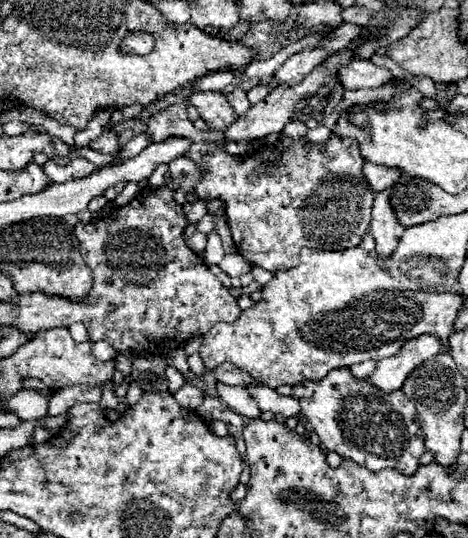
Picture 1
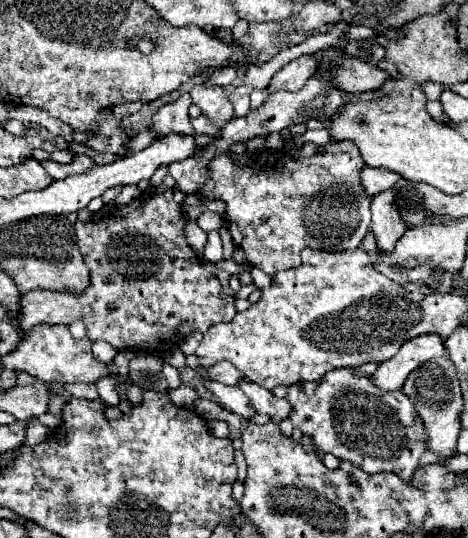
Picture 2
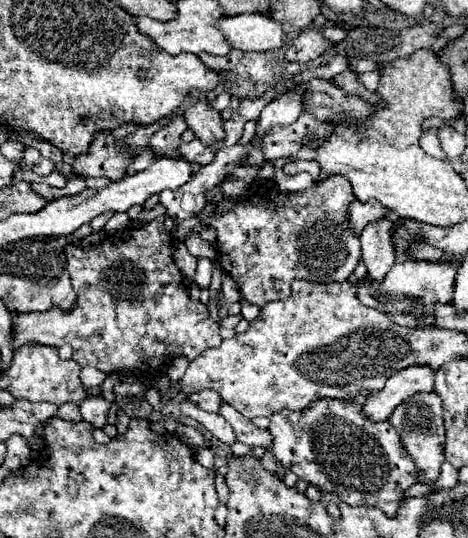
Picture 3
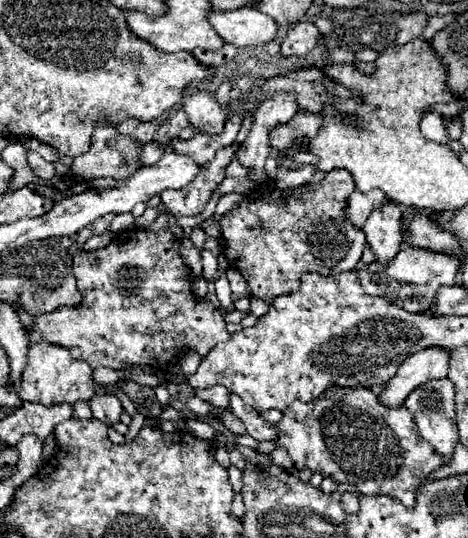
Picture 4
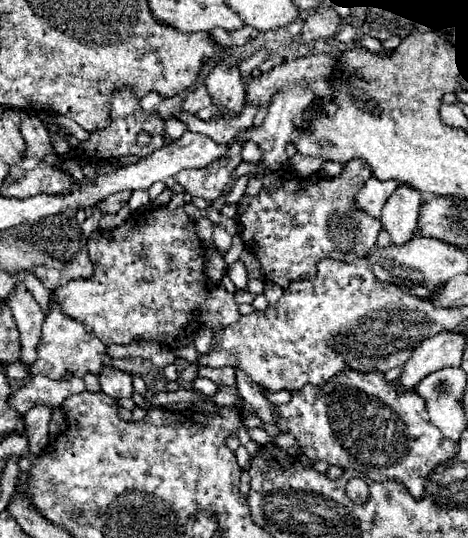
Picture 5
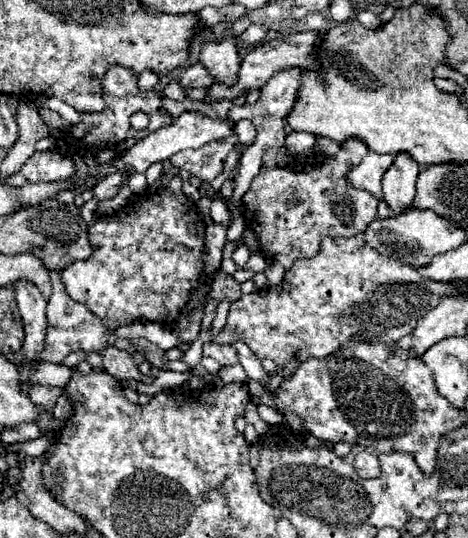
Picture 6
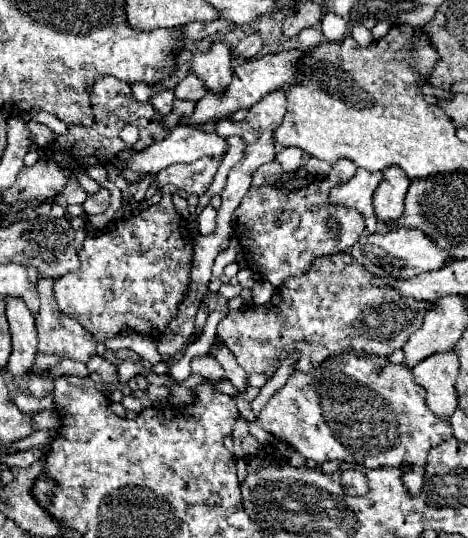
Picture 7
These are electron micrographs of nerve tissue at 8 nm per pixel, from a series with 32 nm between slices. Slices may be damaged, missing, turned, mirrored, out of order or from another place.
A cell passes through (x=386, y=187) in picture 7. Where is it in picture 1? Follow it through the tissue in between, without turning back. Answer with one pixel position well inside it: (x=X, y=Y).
(x=386, y=232)

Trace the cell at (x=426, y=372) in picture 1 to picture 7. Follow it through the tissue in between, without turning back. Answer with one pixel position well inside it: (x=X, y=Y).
(x=438, y=374)

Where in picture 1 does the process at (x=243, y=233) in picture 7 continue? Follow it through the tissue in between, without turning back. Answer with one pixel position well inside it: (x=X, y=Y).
(x=300, y=195)

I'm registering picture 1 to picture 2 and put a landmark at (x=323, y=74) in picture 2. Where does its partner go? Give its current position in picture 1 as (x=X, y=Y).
(x=322, y=72)

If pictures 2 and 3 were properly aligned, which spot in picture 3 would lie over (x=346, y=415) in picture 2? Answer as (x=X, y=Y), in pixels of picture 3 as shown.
(x=330, y=447)

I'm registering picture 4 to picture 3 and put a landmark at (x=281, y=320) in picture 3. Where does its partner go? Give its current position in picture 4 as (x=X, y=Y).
(x=289, y=313)

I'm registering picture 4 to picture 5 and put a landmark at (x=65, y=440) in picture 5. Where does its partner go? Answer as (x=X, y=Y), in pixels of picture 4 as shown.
(x=57, y=464)

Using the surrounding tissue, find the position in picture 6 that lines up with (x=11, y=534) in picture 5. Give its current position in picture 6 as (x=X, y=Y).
(x=21, y=520)

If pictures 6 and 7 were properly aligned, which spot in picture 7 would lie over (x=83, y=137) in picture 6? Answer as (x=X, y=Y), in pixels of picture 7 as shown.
(x=73, y=150)

